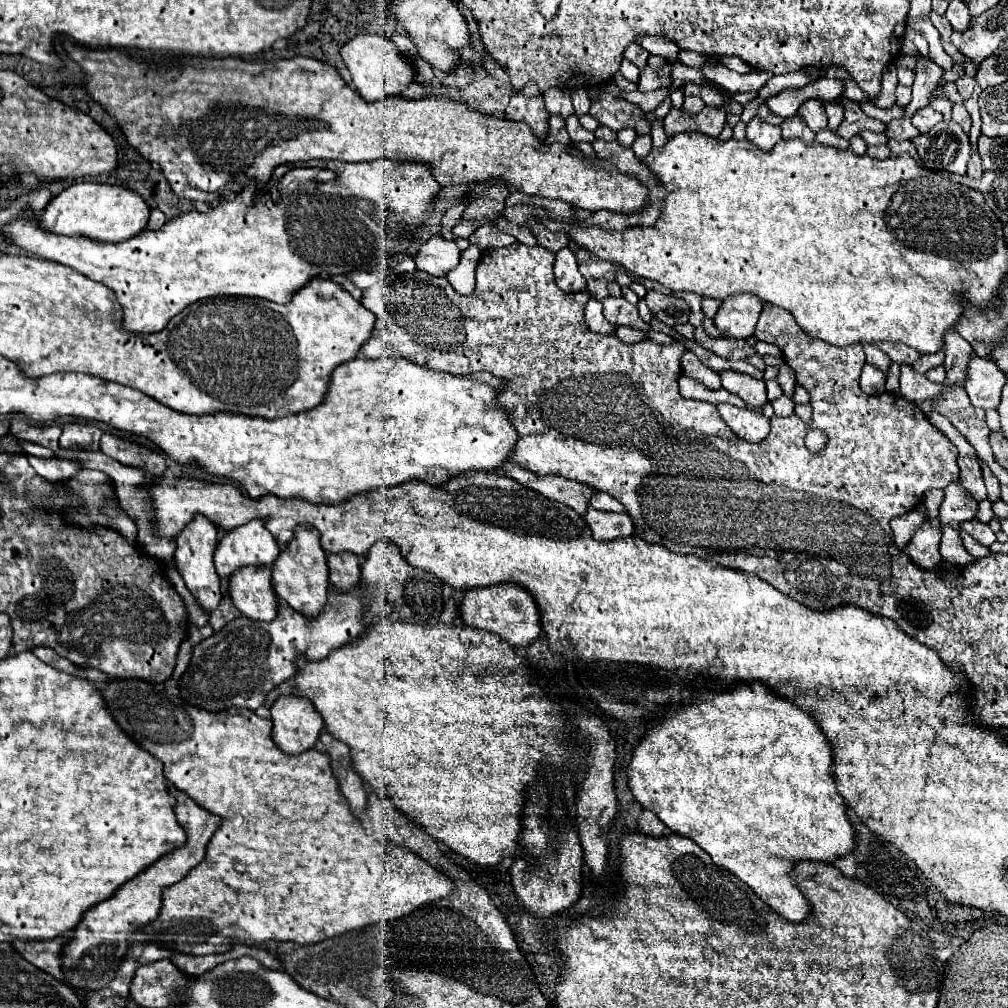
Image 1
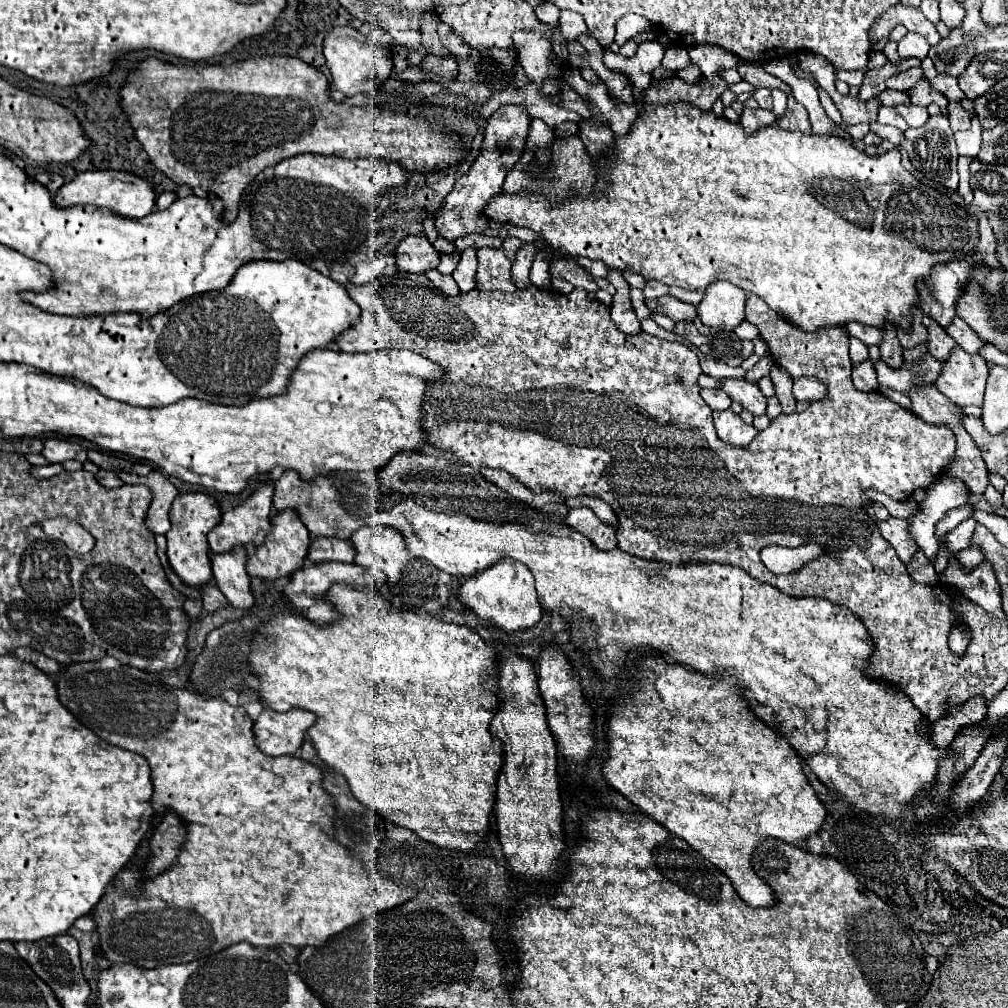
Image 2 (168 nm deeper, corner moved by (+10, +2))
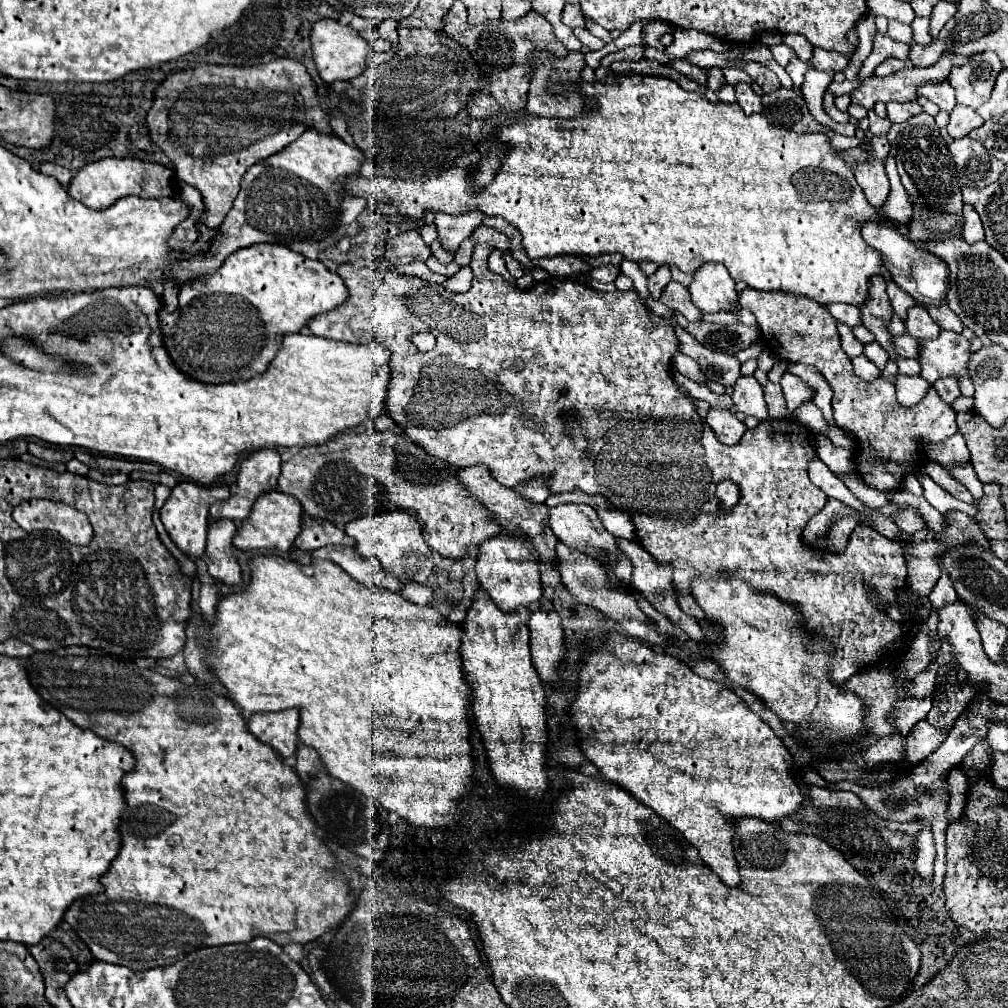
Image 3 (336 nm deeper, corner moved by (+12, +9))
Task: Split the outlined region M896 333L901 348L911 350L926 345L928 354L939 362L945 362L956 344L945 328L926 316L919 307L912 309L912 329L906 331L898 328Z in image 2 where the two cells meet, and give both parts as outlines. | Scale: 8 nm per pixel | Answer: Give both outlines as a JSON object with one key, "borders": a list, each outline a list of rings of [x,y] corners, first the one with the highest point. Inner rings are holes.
{"borders":[[[[915,307],[915,309],[912,309],[912,329],[906,331],[898,328],[896,330],[899,344],[904,350],[915,349],[917,346],[928,343],[927,328],[922,322],[923,315],[924,311],[919,307]]],[[[926,314],[923,315],[922,322],[928,332],[928,343],[926,343],[928,354],[939,362],[945,362],[955,347],[956,341],[949,336],[945,328]]]]}

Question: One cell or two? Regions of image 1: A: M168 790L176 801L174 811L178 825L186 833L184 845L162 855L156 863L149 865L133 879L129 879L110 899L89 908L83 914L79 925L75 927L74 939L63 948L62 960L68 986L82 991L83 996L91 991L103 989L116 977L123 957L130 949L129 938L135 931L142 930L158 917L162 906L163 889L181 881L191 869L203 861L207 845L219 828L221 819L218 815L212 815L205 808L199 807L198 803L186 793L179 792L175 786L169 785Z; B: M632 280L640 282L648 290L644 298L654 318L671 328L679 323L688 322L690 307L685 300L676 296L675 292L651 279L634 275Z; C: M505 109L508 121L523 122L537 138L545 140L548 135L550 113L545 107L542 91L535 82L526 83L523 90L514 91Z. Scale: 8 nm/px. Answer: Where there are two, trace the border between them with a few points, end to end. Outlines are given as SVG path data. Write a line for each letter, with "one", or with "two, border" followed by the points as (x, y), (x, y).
A: one
B: two, border (648, 291), (651, 289), (664, 294), (674, 295)
C: one

